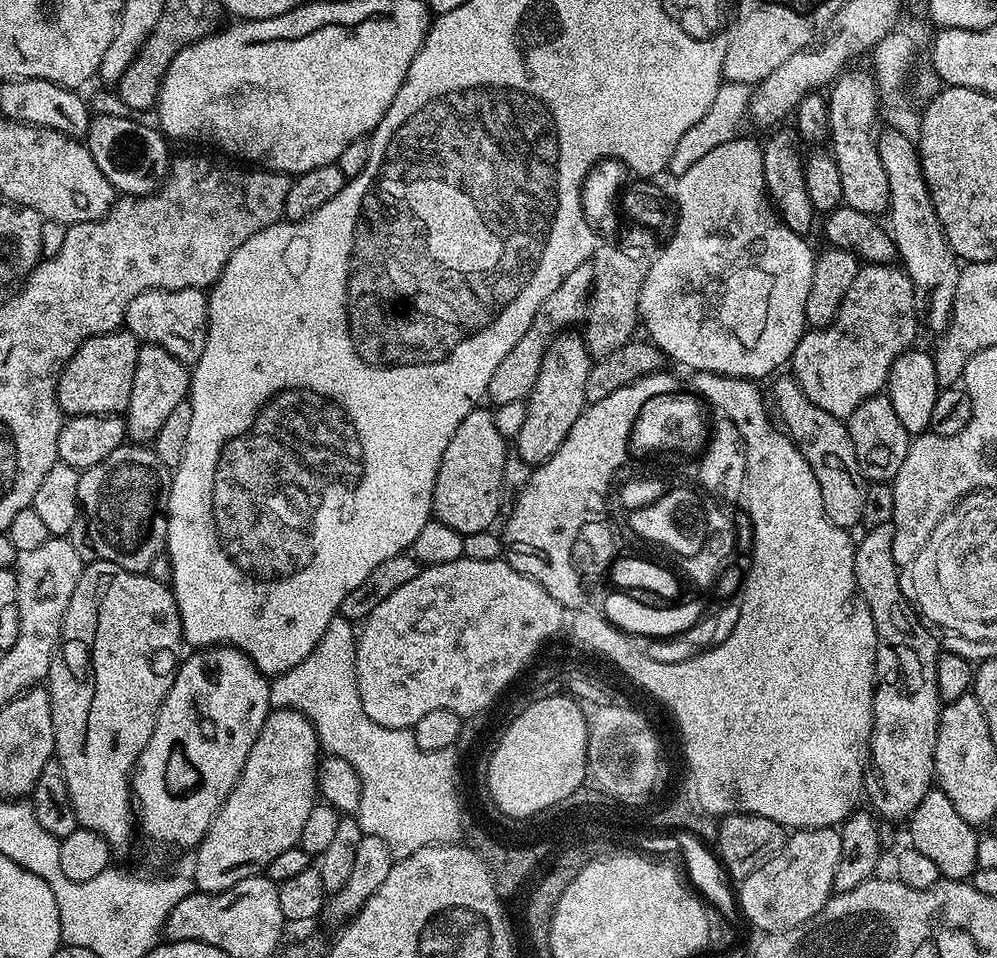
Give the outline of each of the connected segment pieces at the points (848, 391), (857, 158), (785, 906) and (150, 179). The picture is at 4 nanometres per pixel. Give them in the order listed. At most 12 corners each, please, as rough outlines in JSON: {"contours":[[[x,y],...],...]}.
{"contours":[[[865,263],[834,322],[790,361],[802,394],[846,418],[913,347],[907,272]],[[841,72],[827,93],[828,140],[844,204],[887,213],[874,135],[878,87]],[[836,828],[793,831],[739,881],[760,934],[802,926],[834,895]],[[93,115],[86,145],[117,193],[150,196],[169,141],[143,119]]]}

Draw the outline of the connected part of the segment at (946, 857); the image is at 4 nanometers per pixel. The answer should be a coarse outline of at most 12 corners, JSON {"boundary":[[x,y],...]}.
{"boundary":[[933,790],[908,824],[911,847],[945,880],[977,870],[977,829]]}

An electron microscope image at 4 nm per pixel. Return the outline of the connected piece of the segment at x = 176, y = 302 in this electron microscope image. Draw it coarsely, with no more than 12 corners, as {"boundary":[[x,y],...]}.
{"boundary":[[151,288],[124,324],[192,366],[208,333],[199,288]]}

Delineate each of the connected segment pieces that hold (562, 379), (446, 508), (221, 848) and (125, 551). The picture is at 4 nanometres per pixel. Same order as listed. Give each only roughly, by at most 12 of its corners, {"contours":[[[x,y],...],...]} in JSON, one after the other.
{"contours":[[[565,330],[542,358],[514,451],[545,464],[588,404],[593,363]],[[489,409],[458,422],[442,454],[433,517],[489,531],[509,441]],[[269,711],[194,849],[225,892],[297,847],[318,802],[320,739]],[[120,444],[80,473],[91,555],[147,573],[168,542],[169,468]]]}

